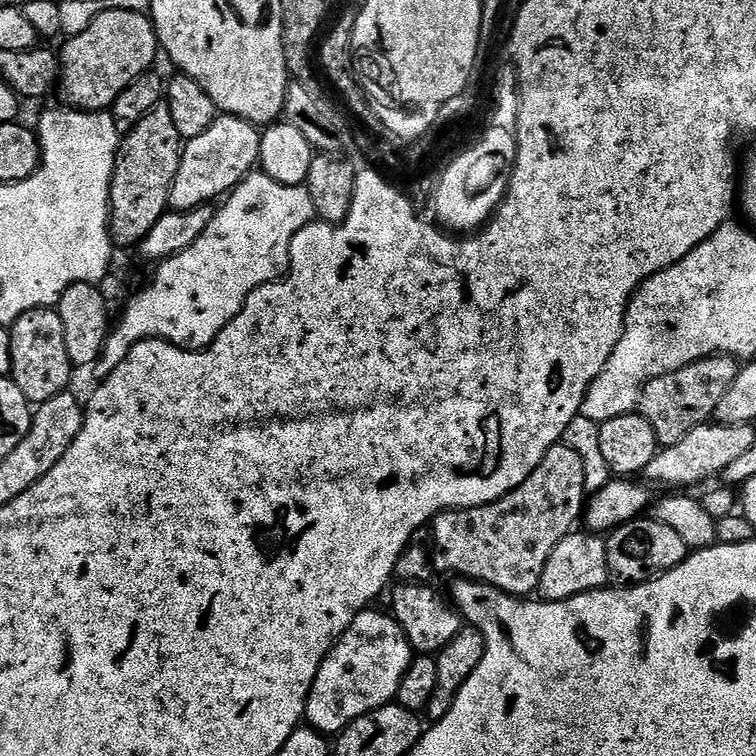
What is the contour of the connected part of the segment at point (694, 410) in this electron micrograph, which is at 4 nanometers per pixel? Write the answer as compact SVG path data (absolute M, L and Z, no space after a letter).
M707 356L698 362L690 362L690 366L682 366L682 370L674 370L670 374L662 374L662 378L648 380L640 391L638 412L646 418L646 422L650 422L650 426L654 426L657 445L660 448L675 446L682 442L682 438L686 438L686 434L690 434L690 430L709 423L716 415L718 402L722 402L726 390L730 390L730 382L738 378L740 370L741 365L734 356Z

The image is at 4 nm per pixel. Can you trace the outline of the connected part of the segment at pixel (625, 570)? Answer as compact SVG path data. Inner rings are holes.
M641 518L623 524L607 537L606 543L608 571L615 579L617 576L620 579L617 581L624 586L645 584L647 580L654 580L677 568L690 554L686 542L682 542L682 537L677 532L651 518Z

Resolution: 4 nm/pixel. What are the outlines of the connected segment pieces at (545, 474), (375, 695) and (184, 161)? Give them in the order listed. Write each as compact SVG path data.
M563 442L555 444L546 458L538 462L534 474L530 474L530 478L526 478L526 482L522 482L522 486L518 486L510 494L486 506L453 508L450 512L436 515L430 524L433 544L431 554L435 571L453 572L453 577L465 580L480 580L510 596L531 597L540 587L542 570L546 570L546 562L550 562L554 546L558 546L558 542L562 542L562 538L570 535L581 523L586 507L586 493L582 458Z
M372 611L360 612L354 618L354 622L350 622L346 634L342 634L340 641L328 651L314 678L304 715L307 723L317 732L325 734L343 732L346 726L350 726L358 718L362 718L362 714L370 714L370 710L378 710L382 706L393 703L398 694L398 686L402 686L402 674L406 674L414 655L412 647L402 626L398 626L398 622L391 614L387 611Z
M227 114L217 115L206 134L198 134L198 138L183 145L178 174L174 174L174 186L170 186L169 209L193 212L204 204L227 197L259 165L261 135L261 129L248 120Z

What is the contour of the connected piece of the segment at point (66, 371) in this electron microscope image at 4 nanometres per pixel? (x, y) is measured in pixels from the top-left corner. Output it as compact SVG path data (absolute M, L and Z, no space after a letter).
M55 307L35 308L10 325L10 378L26 394L29 404L39 406L50 398L69 391L74 375L70 354L66 354L66 334Z

